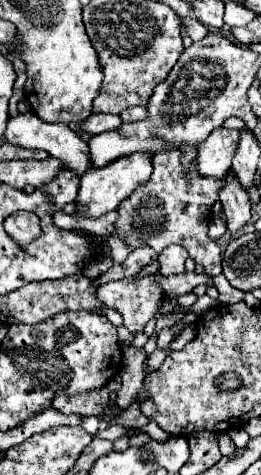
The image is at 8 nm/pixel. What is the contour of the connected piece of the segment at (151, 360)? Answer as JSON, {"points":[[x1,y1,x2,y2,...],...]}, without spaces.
{"points":[[166,349,166,351,154,351,152,355,148,355,146,357,146,363,144,363,144,371,146,373,152,373,152,371,156,371,160,365,162,365,162,361,166,359,166,355,170,353,170,349]]}

